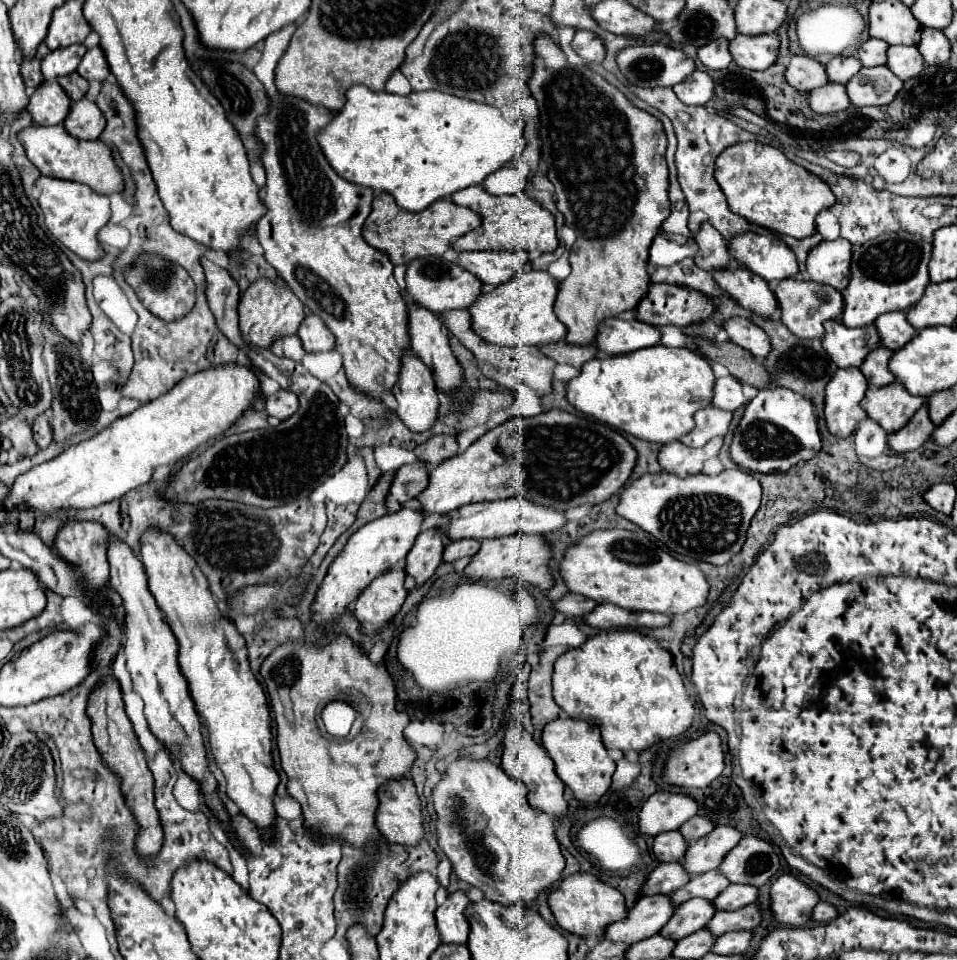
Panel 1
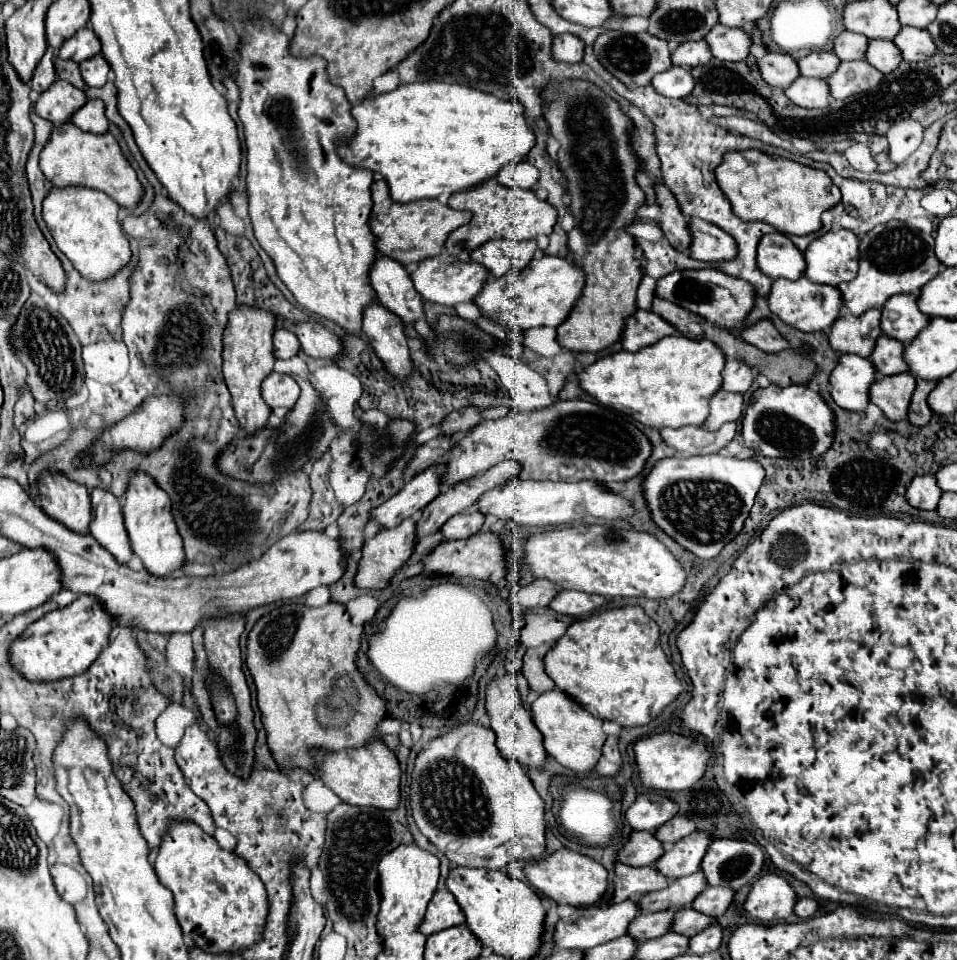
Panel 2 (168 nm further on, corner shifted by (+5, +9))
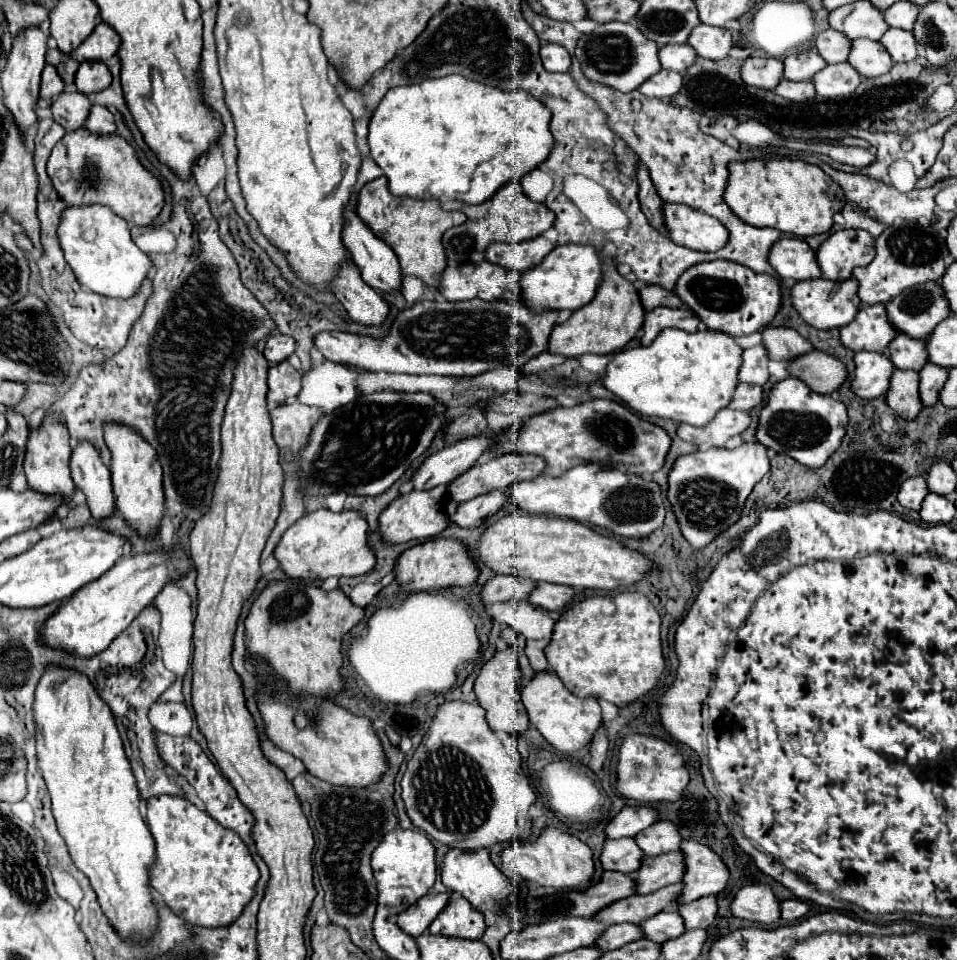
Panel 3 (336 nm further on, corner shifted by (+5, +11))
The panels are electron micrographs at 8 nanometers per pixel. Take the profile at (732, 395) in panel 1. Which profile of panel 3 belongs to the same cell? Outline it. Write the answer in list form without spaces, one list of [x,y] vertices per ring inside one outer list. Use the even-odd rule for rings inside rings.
[[[763,344],[747,348],[743,352],[743,364],[739,368],[739,382],[745,384],[759,384],[763,386],[769,380],[769,372],[767,372],[767,352],[763,348]]]

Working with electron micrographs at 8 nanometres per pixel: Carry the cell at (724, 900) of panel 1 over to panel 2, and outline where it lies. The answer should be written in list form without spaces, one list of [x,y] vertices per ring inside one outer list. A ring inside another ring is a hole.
[[[709,886],[693,900],[691,908],[701,912],[701,914],[707,914],[711,918],[719,918],[719,916],[725,914],[731,900],[733,900],[733,890],[731,888]]]

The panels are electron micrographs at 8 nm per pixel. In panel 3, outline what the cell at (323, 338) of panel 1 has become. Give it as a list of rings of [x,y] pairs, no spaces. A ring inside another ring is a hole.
[[[467,300],[467,302],[417,302],[409,310],[397,314],[391,332],[385,340],[373,340],[369,336],[349,334],[349,332],[319,332],[315,340],[315,350],[323,354],[325,360],[349,364],[371,372],[401,372],[401,374],[437,374],[437,376],[477,376],[499,366],[521,368],[529,358],[535,358],[547,350],[549,332],[555,326],[557,314],[543,312],[533,314],[523,302],[515,300]]]

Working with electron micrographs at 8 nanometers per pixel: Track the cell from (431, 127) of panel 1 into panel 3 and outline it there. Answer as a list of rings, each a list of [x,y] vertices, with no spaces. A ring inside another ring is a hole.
[[[453,74],[443,78],[431,78],[413,86],[391,88],[369,120],[367,142],[373,162],[385,172],[389,180],[391,194],[417,200],[443,196],[481,204],[491,198],[505,182],[519,182],[523,172],[537,168],[545,160],[545,156],[549,156],[553,144],[549,120],[551,112],[527,92],[505,92],[467,80],[461,74]]]

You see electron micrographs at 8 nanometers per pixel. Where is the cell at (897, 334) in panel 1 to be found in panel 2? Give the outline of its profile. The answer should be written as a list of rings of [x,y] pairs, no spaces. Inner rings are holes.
[[[915,294],[889,298],[881,308],[881,312],[883,312],[881,316],[883,332],[895,340],[901,340],[903,344],[909,344],[931,320],[917,308]]]

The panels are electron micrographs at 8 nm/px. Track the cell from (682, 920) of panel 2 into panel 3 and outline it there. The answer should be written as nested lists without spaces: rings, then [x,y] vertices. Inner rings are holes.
[[[663,910],[657,916],[639,924],[645,932],[645,938],[655,942],[665,942],[677,938],[685,932],[685,920],[677,910]]]

